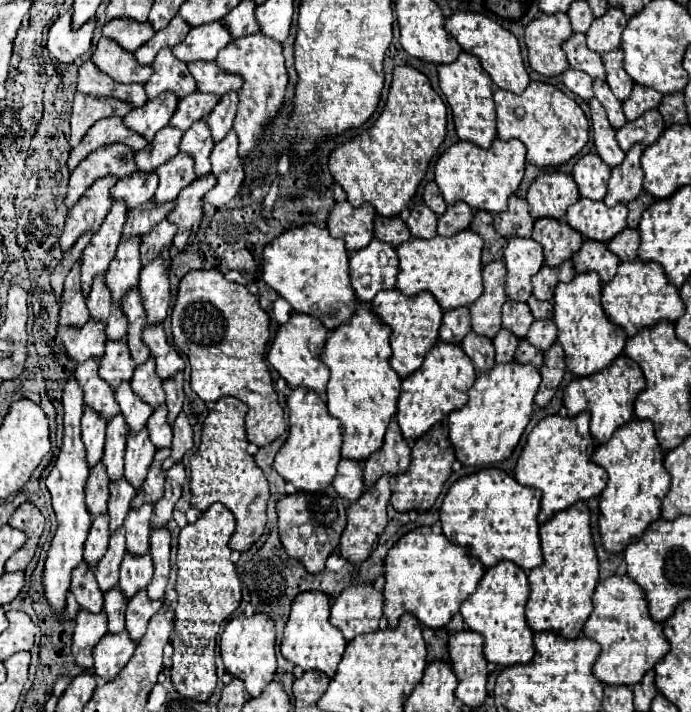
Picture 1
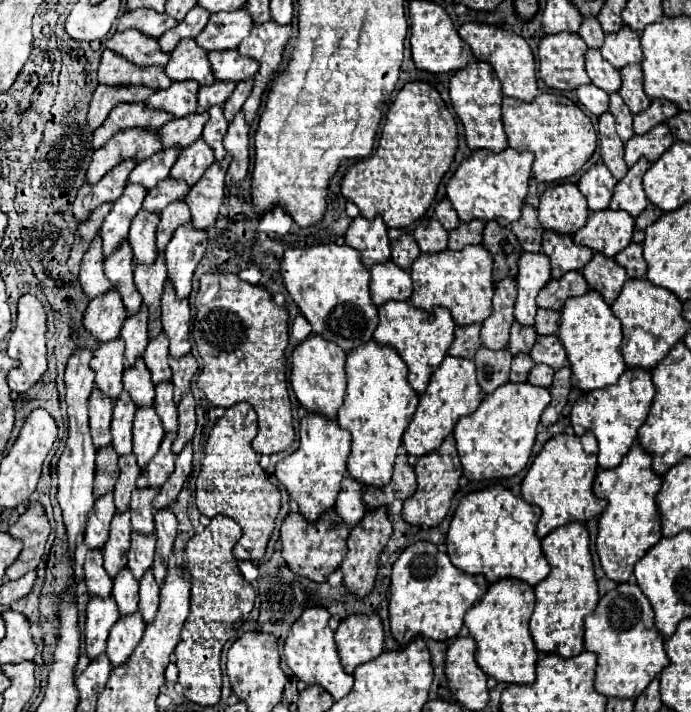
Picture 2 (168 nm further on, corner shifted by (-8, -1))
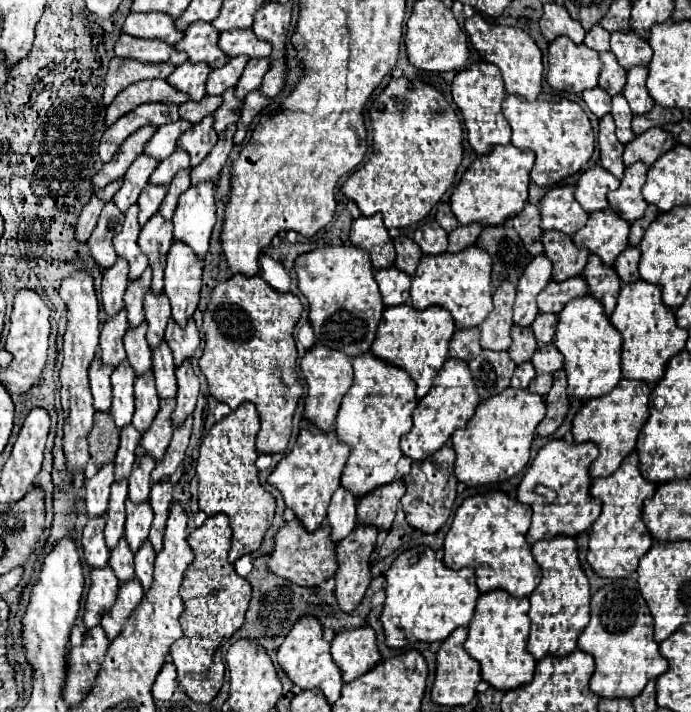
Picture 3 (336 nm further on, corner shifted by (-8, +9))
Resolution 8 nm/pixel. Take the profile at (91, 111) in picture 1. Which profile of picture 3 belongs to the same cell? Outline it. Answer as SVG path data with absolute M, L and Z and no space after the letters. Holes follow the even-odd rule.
M112 58L106 74L106 86L102 94L104 106L110 106L112 100L120 90L126 86L140 82L140 80L156 80L156 78L166 78L174 70L172 64L142 64L136 60L120 60Z

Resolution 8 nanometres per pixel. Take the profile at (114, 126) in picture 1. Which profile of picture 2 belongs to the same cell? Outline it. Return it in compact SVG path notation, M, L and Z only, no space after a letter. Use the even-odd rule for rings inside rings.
M122 102L110 112L110 116L104 120L104 124L94 130L92 146L94 148L104 146L116 132L126 130L126 128L152 128L152 130L158 130L168 120L172 120L172 116L168 112L152 110L144 102L140 102L140 104Z

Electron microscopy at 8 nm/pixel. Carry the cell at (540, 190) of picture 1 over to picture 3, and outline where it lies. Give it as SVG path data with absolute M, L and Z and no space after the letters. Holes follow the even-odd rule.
M572 184L554 186L540 200L542 230L560 230L564 234L574 234L588 222L588 212L576 202L576 188Z

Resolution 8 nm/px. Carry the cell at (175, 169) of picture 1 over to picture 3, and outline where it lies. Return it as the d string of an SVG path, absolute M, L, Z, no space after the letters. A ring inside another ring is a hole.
M206 116L202 122L194 124L188 132L182 134L182 138L178 140L178 148L190 154L190 166L196 168L214 148L216 140L218 140L218 134L212 128L212 116Z

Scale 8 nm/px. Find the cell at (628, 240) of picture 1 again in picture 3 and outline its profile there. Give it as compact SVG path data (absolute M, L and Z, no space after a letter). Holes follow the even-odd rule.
M628 246L614 262L614 268L622 282L634 282L640 278L638 274L638 262L640 262L640 250L636 246Z

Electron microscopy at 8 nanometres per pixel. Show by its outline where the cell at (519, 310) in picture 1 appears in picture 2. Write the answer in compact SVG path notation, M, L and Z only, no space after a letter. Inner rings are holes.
M512 324L510 330L510 342L508 342L508 352L512 356L518 354L528 354L536 342L536 330L534 328L524 328L522 324Z

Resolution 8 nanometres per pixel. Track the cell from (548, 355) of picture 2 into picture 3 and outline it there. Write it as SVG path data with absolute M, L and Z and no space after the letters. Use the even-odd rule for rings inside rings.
M554 340L548 342L548 346L538 348L532 356L532 364L536 368L536 374L552 374L562 368L562 362L564 362L564 358L562 358L560 350L556 350Z

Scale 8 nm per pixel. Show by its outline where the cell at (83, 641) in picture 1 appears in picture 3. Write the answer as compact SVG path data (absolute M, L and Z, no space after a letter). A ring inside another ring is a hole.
M102 568L102 570L92 570L92 586L86 596L86 606L84 606L84 624L86 630L100 626L102 616L112 608L116 602L120 582L112 574L112 568Z

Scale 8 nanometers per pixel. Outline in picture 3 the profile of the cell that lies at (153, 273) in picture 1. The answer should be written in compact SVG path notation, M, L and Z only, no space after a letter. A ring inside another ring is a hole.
M208 182L190 186L180 196L178 208L172 216L174 240L184 242L200 260L204 260L214 222L216 222L214 186Z

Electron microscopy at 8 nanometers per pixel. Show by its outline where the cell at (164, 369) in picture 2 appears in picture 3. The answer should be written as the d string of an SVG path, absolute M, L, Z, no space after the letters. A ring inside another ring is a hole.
M148 290L146 298L144 298L144 314L146 314L146 322L148 322L146 340L148 340L150 348L154 350L164 340L164 330L166 330L166 324L170 318L168 298L164 294L154 294L152 290Z

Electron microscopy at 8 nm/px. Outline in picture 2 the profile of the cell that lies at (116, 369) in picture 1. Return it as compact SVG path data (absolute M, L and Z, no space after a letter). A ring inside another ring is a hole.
M142 304L140 312L132 314L126 318L126 322L122 324L122 332L120 338L126 342L126 362L134 364L138 356L142 356L146 344L148 344L148 306Z

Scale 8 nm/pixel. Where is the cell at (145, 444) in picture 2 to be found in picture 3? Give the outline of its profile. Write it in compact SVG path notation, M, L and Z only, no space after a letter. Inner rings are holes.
M152 372L136 378L134 398L136 398L136 412L134 412L132 424L140 434L144 434L144 430L148 430L148 426L154 422L158 414L158 402L160 402L156 394Z

